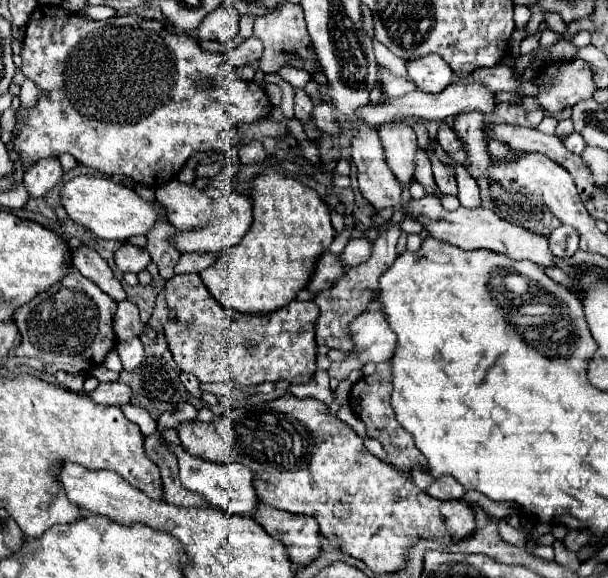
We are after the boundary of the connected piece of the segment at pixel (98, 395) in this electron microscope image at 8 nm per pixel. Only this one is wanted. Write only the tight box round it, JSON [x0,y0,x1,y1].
[90,381,132,405]

